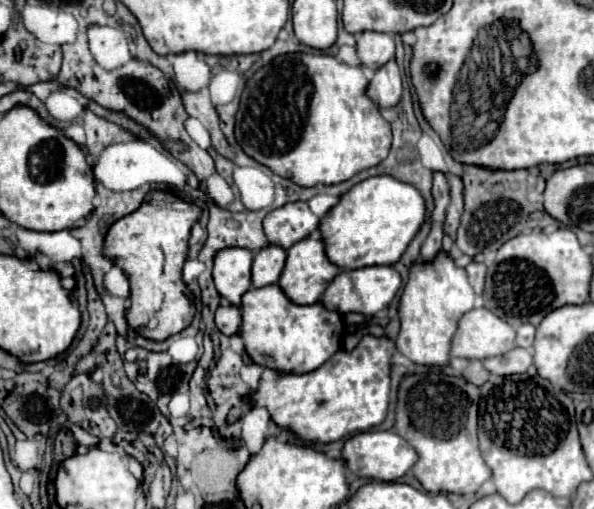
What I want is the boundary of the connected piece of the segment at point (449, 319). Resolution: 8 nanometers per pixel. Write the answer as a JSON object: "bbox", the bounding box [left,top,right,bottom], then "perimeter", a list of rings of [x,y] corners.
{"bbox":[396,252,476,366],"perimeter":[[[440,252],[432,264],[414,264],[398,308],[402,324],[396,338],[398,352],[422,366],[446,366],[450,362],[450,346],[458,328],[458,320],[474,308],[474,300],[476,294],[468,282],[466,270],[458,268],[448,254]]]}

